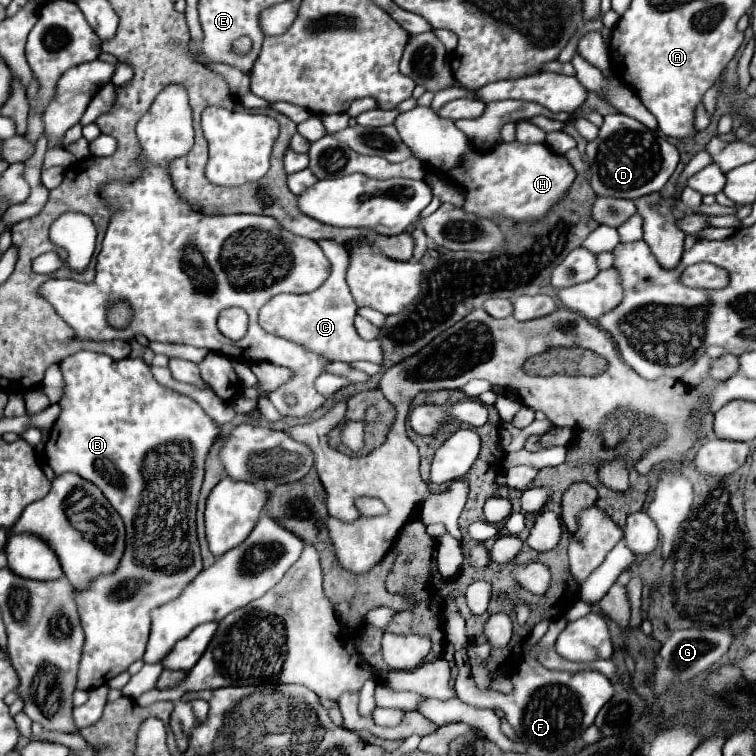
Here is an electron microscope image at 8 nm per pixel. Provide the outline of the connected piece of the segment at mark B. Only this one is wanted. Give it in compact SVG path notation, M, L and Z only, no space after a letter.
M81 350L67 356L59 368L65 388L59 400L61 414L53 424L45 444L45 460L55 470L55 474L77 472L85 480L97 484L119 516L125 518L127 528L125 554L117 570L99 576L85 590L75 588L75 604L85 632L77 690L89 690L107 684L145 654L151 626L149 612L169 602L171 598L177 598L203 568L195 512L205 474L205 454L217 438L219 426L193 398L161 386L153 378L143 358L123 358L115 362L107 354Z

